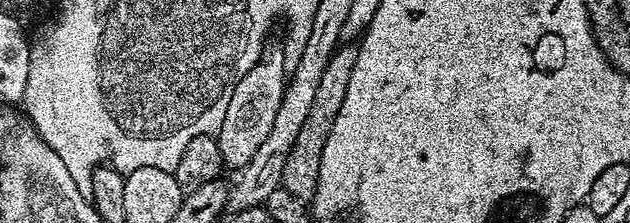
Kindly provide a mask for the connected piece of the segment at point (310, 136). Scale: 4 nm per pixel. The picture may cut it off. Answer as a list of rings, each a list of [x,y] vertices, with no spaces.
[[[346,44],[337,47],[326,62],[326,70],[322,70],[318,91],[314,93],[314,102],[310,106],[310,114],[306,114],[302,127],[298,130],[298,138],[294,138],[294,144],[290,146],[290,154],[286,158],[282,186],[305,202],[312,201],[318,190],[318,166],[322,166],[322,150],[326,147],[326,138],[330,138],[334,118],[338,118],[338,110],[342,110],[346,89],[350,87],[350,74],[354,74],[354,62],[358,62],[357,45]]]

